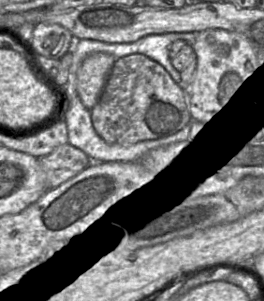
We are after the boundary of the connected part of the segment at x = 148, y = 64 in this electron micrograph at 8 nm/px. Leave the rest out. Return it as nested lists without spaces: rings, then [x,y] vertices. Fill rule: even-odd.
[[[143,54],[116,59],[103,92],[90,110],[96,133],[108,144],[135,144],[172,135],[190,119],[185,91],[157,62]]]

